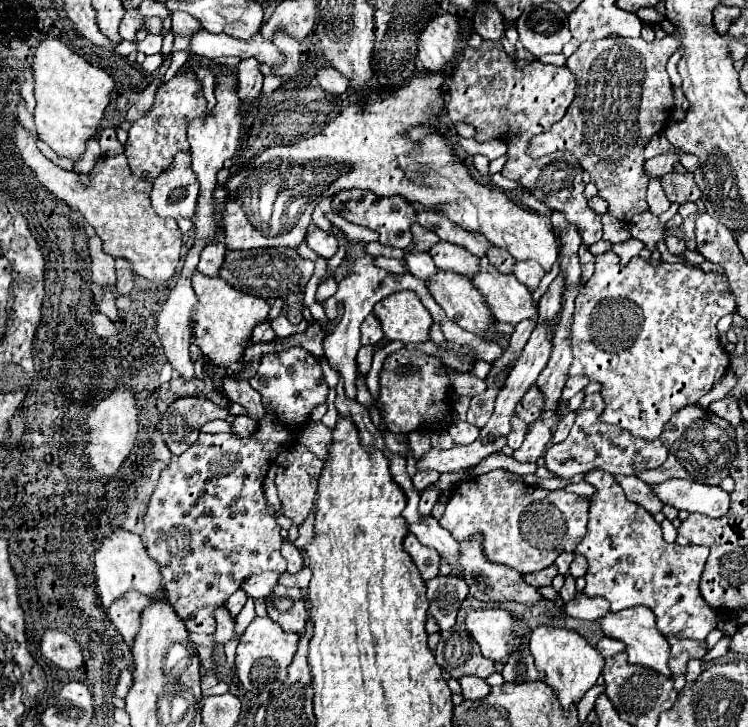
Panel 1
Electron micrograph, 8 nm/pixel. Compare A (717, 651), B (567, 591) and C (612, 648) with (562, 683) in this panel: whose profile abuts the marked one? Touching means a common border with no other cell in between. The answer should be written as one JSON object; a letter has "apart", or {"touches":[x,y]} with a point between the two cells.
{"A":"apart","B":"apart","C":{"touches":[599,654]}}

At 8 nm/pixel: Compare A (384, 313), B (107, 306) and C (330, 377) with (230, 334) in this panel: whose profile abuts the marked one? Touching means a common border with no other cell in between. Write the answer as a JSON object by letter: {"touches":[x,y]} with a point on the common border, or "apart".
{"A":"apart","B":"apart","C":"apart"}

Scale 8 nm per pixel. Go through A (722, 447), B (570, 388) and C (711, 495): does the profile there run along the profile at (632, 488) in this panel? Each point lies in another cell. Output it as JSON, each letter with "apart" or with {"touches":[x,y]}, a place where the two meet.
{"A":{"touches":[643,481]},"B":"apart","C":{"touches":[656,496]}}

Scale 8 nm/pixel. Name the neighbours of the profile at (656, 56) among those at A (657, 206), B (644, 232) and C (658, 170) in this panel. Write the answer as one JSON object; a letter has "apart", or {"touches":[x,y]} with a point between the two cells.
{"A":{"touches":[646,195]},"B":{"touches":[637,214]},"C":{"touches":[644,171]}}

